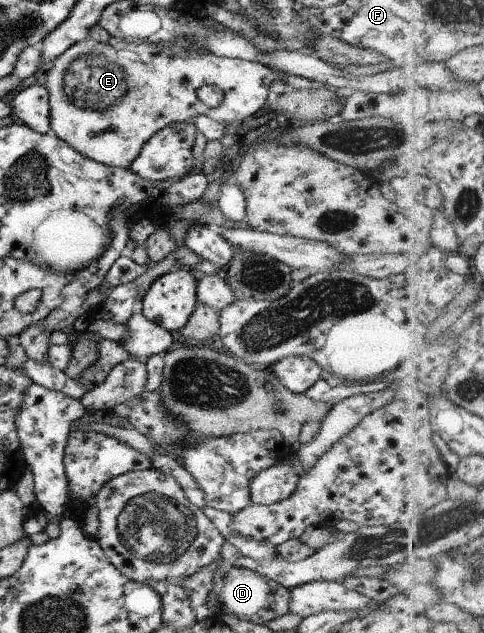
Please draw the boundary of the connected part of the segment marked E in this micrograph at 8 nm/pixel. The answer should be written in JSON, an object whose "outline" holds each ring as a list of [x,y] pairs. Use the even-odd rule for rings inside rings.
{"outline":[[[112,37],[108,43],[92,38],[74,43],[62,51],[47,71],[45,89],[49,104],[49,125],[60,140],[72,150],[107,167],[128,169],[136,158],[140,147],[157,130],[175,122],[194,121],[198,114],[204,114],[223,126],[233,129],[244,118],[252,116],[264,106],[268,96],[268,86],[276,78],[285,82],[288,90],[318,88],[317,84],[302,77],[274,72],[258,61],[217,57],[212,53],[197,55],[182,53],[170,56],[161,49],[157,40],[124,40]],[[202,85],[216,85],[223,94],[221,103],[210,108],[203,105],[195,96],[196,89]]]}

